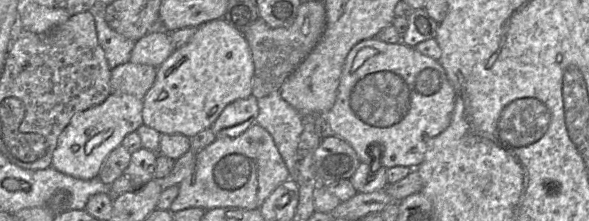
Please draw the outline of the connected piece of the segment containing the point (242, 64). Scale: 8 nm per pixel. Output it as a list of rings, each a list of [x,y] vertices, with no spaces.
[[[223,18],[200,25],[191,40],[177,48],[157,67],[153,86],[142,98],[143,124],[160,134],[182,134],[192,137],[210,128],[223,109],[231,102],[252,95],[254,63],[252,52],[244,34],[229,25]]]

